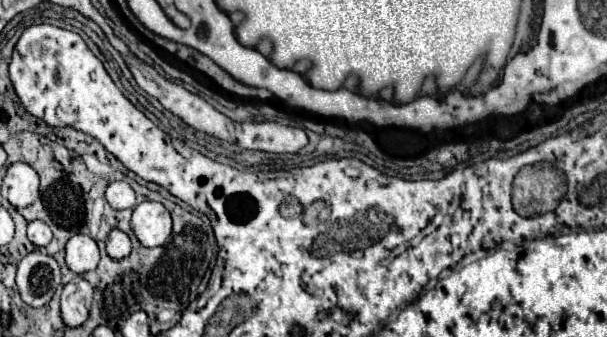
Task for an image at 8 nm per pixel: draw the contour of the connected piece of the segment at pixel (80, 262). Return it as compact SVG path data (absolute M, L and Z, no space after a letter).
M76 233L74 237L70 237L70 241L66 243L66 265L70 271L82 275L86 271L96 269L98 261L100 261L100 251L90 235Z

